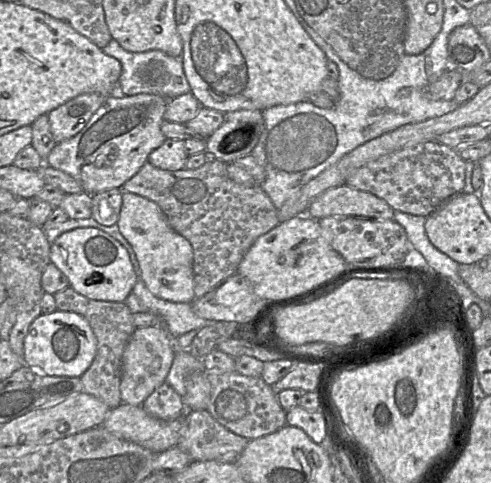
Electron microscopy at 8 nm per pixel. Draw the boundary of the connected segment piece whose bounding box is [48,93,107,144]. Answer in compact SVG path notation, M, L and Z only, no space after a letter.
M98 93L80 94L50 111L50 130L56 144L82 131L106 98Z

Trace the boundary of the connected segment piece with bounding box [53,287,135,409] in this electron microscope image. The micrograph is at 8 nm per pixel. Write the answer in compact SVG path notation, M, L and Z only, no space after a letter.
M67 287L54 295L59 311L74 312L84 317L90 324L97 341L97 351L90 367L80 377L83 391L105 403L110 409L119 406L121 364L124 349L131 338L135 326L130 309L124 302L92 300Z

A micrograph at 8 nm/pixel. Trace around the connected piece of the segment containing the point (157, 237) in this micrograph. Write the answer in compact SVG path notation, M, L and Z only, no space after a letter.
M122 192L117 225L134 250L147 289L154 296L167 301L192 303L195 299L193 249L190 242L171 227L161 208L147 198Z

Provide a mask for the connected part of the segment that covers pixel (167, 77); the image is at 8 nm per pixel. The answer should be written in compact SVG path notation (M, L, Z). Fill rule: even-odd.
M113 38L102 50L106 55L116 58L122 65L122 72L118 82L119 94L133 96L147 93L160 95L168 100L172 100L180 95L191 92L184 73L181 56L173 57L160 50L128 52Z

